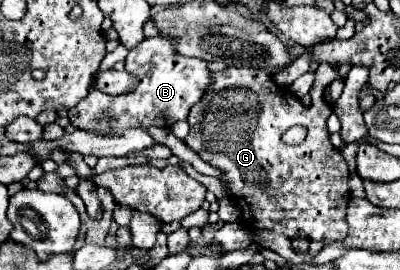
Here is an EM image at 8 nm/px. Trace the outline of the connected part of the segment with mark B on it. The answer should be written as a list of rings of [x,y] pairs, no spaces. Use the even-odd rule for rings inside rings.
[[[156,35],[136,45],[126,57],[126,71],[138,77],[138,87],[132,93],[120,97],[112,97],[92,89],[88,97],[84,97],[68,111],[72,125],[96,133],[110,133],[112,129],[126,127],[172,127],[176,121],[186,119],[190,107],[196,105],[204,91],[210,87],[212,73],[206,61],[198,57],[184,57],[176,51],[174,45],[174,37],[168,35]]]

